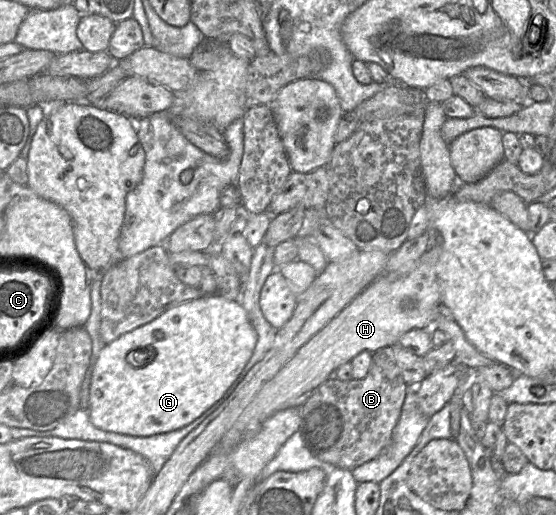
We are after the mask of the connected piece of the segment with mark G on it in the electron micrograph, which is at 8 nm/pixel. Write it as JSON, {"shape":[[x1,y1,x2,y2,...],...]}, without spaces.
{"shape":[[214,293,173,307,153,321,127,334,123,334,110,344,106,344,100,351,93,370,90,386,90,398,87,408,90,421,95,427,104,431,136,437,149,437,181,429,199,418,224,396,250,360,256,343,257,333,249,320,246,310,238,300,228,300]]}

